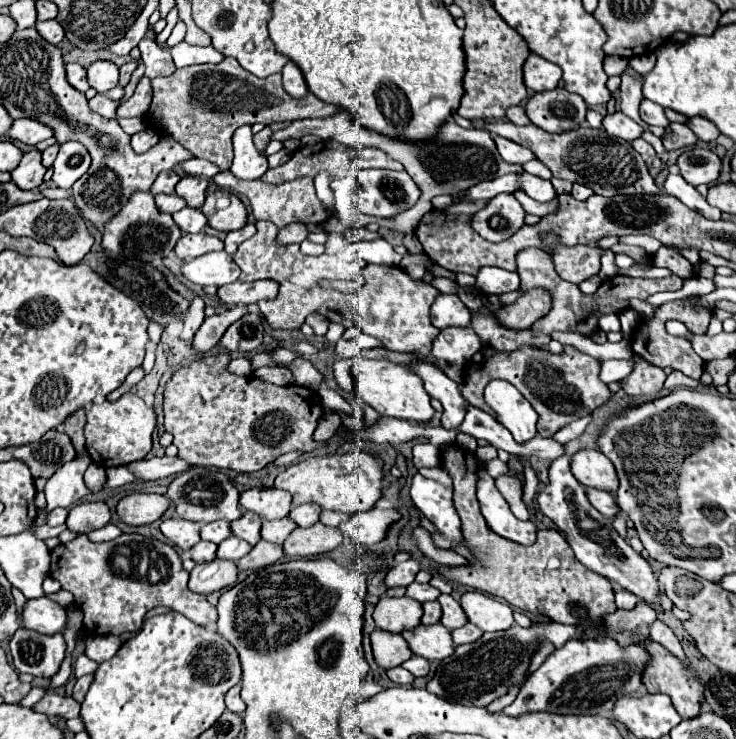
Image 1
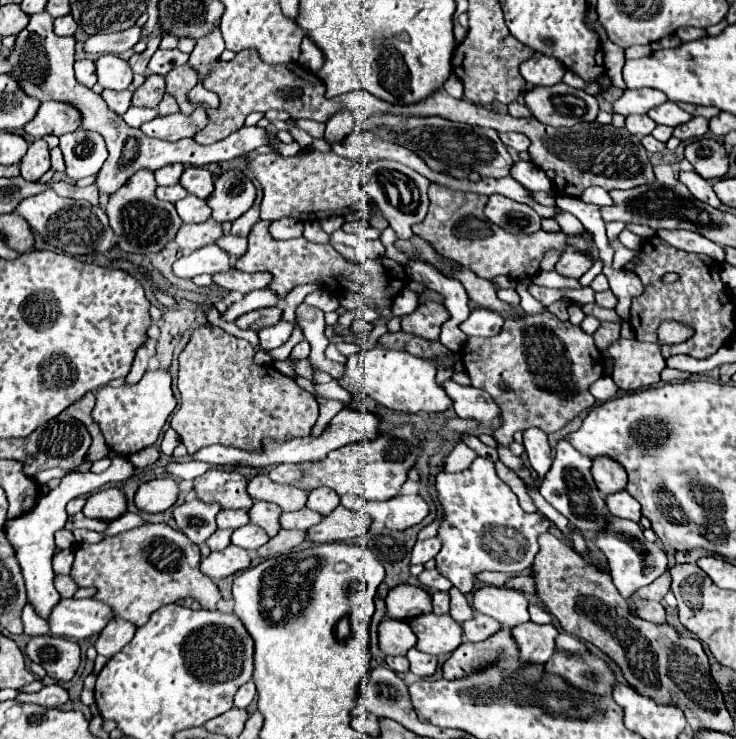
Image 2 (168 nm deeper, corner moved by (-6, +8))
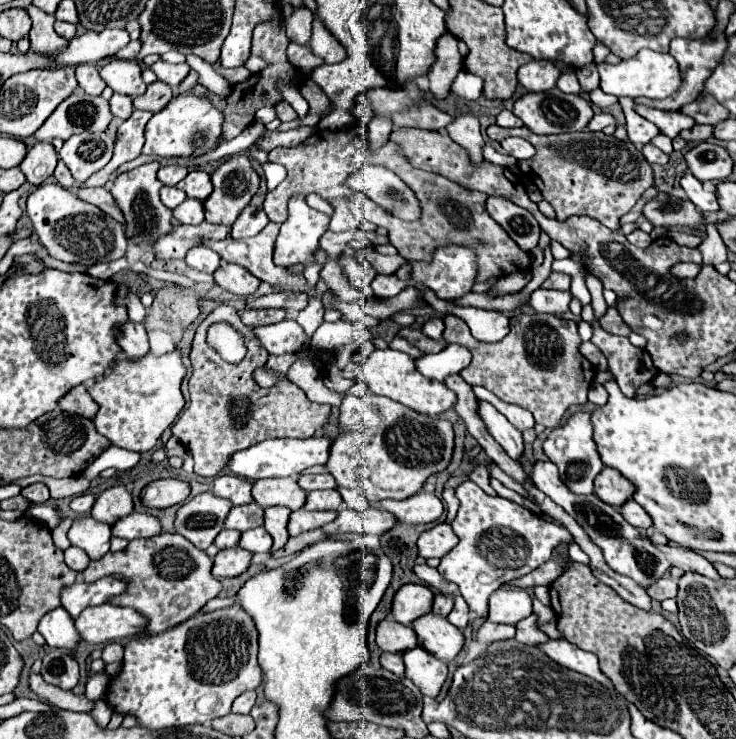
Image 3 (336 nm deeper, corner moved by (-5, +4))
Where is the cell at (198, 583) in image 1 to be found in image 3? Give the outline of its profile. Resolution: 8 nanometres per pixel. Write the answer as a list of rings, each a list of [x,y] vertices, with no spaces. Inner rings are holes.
[[[234,546],[234,548],[228,548],[228,550],[220,550],[218,556],[214,558],[212,574],[216,578],[240,576],[250,566],[250,558],[252,558],[252,554],[246,552],[240,546]]]

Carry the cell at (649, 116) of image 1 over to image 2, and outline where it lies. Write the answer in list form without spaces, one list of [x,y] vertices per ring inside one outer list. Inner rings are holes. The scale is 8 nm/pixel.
[[[665,102],[663,106],[657,106],[653,110],[649,110],[649,118],[657,124],[663,124],[663,126],[679,126],[679,124],[685,124],[689,122],[689,118],[693,118],[691,114],[687,114],[685,110],[681,110],[675,102]]]

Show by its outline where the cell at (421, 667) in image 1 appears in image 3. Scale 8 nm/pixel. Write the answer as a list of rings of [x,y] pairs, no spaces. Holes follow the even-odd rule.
[[[416,646],[402,654],[406,664],[406,678],[410,678],[424,696],[436,696],[448,676],[446,664]]]

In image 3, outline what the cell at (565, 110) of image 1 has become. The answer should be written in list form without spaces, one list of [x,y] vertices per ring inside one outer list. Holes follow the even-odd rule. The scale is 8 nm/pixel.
[[[552,88],[548,92],[528,92],[520,100],[516,100],[512,110],[532,132],[536,134],[560,134],[560,132],[580,132],[588,126],[594,112],[588,100],[582,96],[566,94],[558,88]]]

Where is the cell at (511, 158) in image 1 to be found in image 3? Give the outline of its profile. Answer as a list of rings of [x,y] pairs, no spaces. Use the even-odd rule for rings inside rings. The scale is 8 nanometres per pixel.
[[[504,138],[500,144],[506,150],[506,154],[510,154],[518,160],[526,160],[526,158],[534,156],[534,146],[524,138]]]

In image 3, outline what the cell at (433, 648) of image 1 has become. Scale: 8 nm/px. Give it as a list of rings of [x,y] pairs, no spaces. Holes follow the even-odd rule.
[[[430,612],[422,618],[416,618],[412,626],[418,634],[418,644],[442,662],[454,660],[464,646],[462,632],[452,626],[444,616],[436,616]]]

